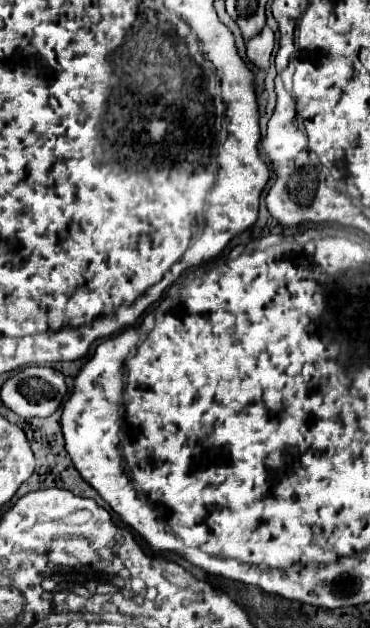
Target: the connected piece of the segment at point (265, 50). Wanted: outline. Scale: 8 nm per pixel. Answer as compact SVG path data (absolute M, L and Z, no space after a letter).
M265 27L261 35L253 37L247 41L247 59L259 67L259 69L269 69L269 59L271 59L271 49L273 49L273 31Z

